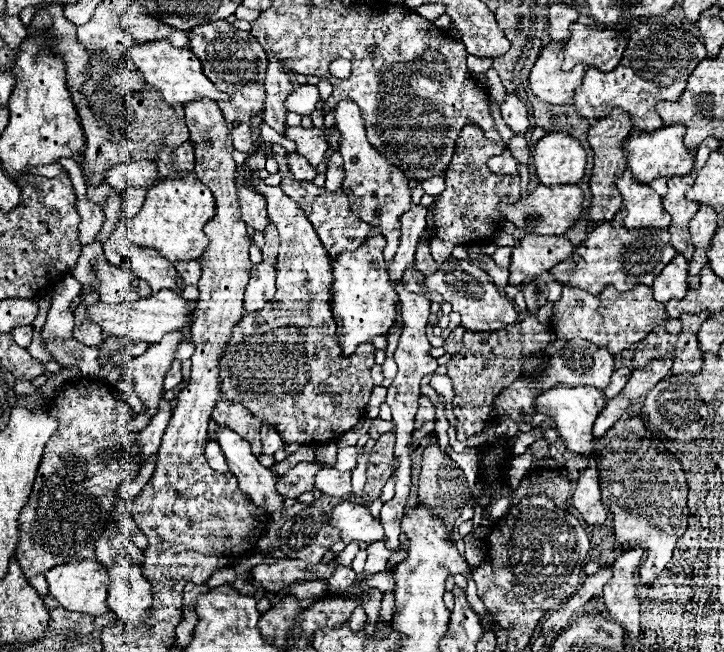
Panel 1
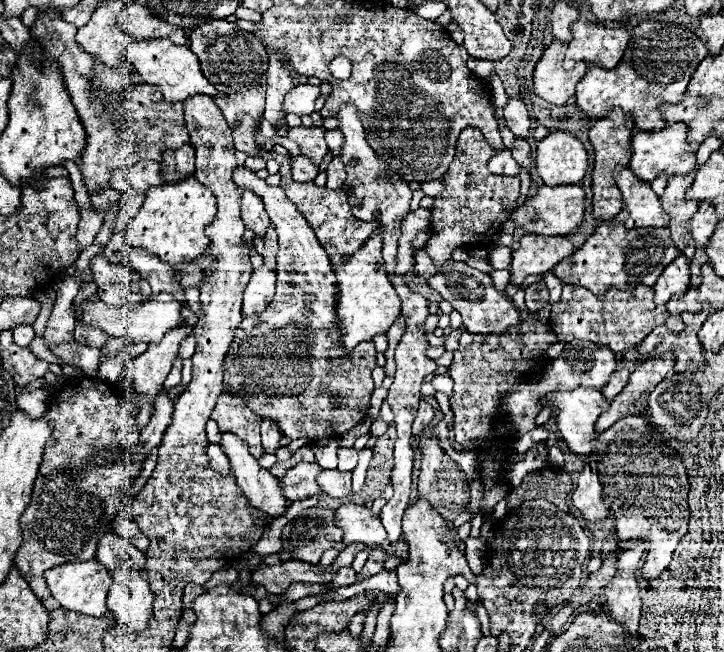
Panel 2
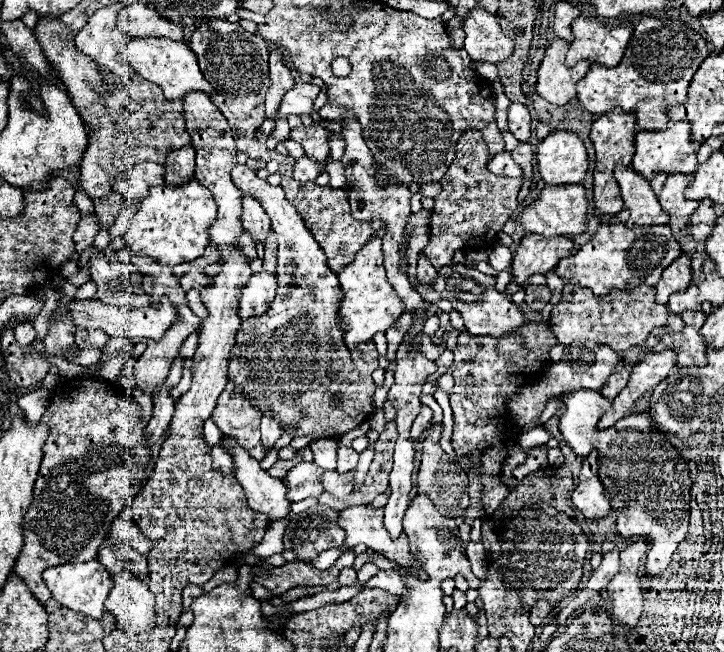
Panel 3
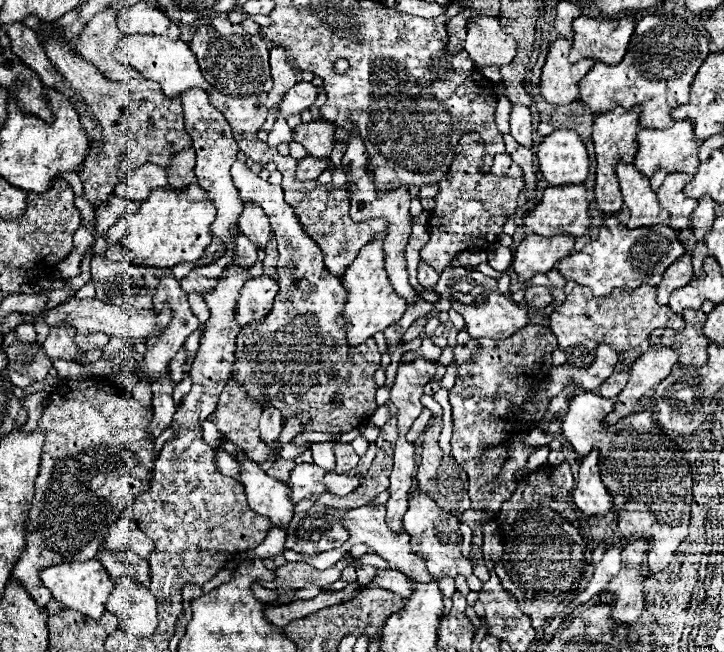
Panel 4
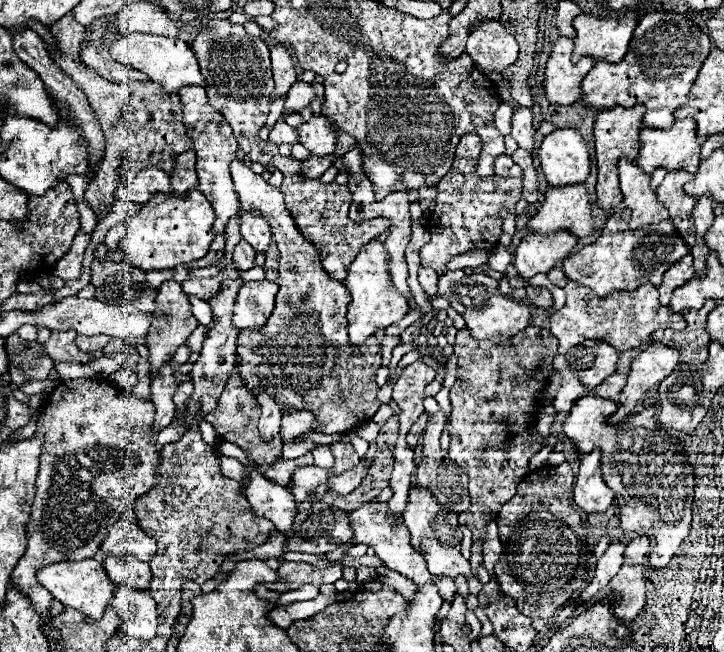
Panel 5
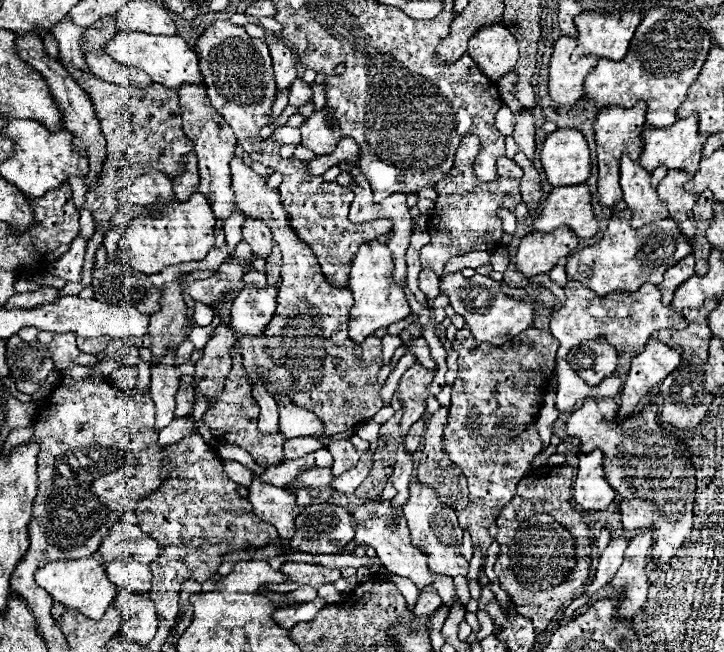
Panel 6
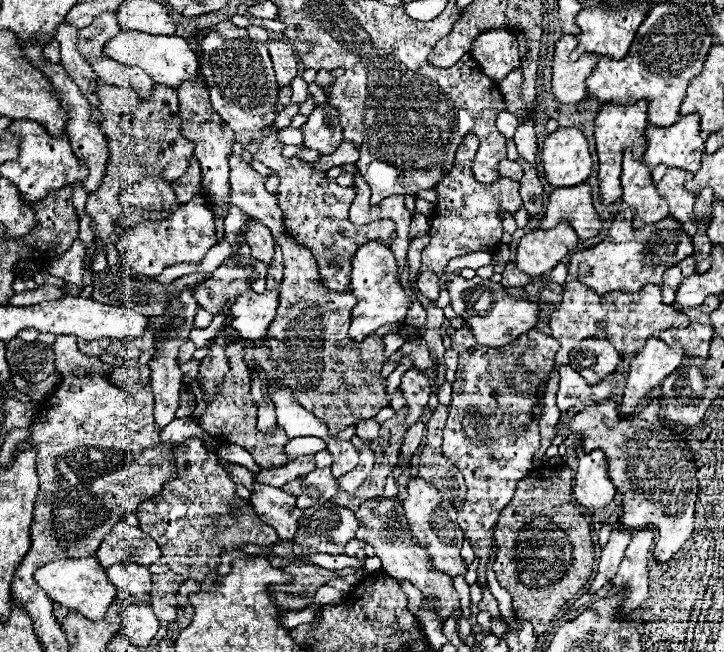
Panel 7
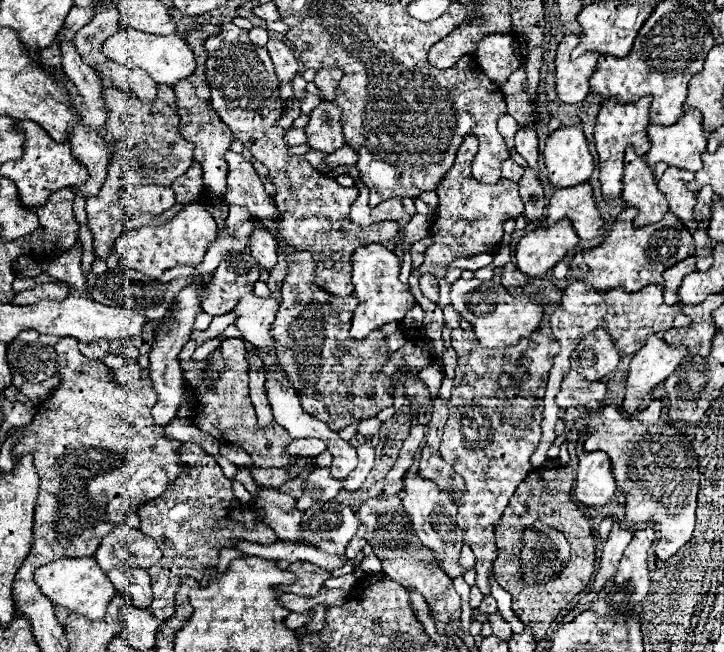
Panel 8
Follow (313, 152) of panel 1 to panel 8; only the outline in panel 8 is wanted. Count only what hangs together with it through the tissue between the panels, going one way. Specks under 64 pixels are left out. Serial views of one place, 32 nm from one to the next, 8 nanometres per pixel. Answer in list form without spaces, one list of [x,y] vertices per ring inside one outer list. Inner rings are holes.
[[[320,102],[312,114],[310,124],[304,128],[308,134],[308,146],[332,154],[344,146],[342,136],[342,110],[332,102]]]

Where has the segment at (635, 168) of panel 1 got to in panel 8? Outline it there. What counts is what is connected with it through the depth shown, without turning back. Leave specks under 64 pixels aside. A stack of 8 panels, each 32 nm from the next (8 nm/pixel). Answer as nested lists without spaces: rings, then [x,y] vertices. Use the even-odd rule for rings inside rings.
[[[690,110],[686,112],[676,124],[672,126],[658,126],[658,124],[650,124],[648,128],[648,136],[652,140],[652,148],[646,152],[646,160],[650,164],[650,168],[654,168],[658,162],[666,162],[668,166],[676,166],[676,168],[684,168],[690,172],[698,172],[702,168],[702,160],[700,156],[706,152],[706,130],[702,128],[702,114],[698,110]]]

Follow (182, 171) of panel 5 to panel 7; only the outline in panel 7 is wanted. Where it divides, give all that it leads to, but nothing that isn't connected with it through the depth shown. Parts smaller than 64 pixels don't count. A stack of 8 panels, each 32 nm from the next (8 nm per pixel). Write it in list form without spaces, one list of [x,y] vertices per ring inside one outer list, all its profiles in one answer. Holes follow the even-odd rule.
[[[192,156],[190,158],[190,168],[188,172],[176,180],[176,184],[172,184],[174,192],[176,192],[176,198],[180,204],[192,200],[196,194],[200,194],[200,186],[202,184],[202,174],[200,174],[200,166],[198,166],[198,160]]]

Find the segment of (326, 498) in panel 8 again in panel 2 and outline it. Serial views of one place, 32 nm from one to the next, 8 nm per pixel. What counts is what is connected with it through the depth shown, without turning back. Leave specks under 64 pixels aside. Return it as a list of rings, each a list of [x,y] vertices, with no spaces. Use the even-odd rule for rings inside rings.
[[[300,462],[294,468],[286,472],[286,476],[280,480],[284,488],[284,496],[292,502],[304,500],[308,496],[318,496],[322,490],[316,482],[322,468],[316,462]]]

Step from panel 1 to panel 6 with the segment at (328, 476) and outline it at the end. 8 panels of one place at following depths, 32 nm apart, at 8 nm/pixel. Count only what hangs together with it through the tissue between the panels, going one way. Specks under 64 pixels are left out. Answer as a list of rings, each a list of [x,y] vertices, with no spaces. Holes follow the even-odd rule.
[[[366,451],[360,457],[360,461],[356,468],[352,468],[350,472],[344,472],[342,476],[334,478],[334,488],[336,488],[338,492],[352,494],[352,492],[360,486],[360,482],[364,482],[364,478],[368,476],[370,468],[372,468],[372,454],[370,454],[369,451]]]

